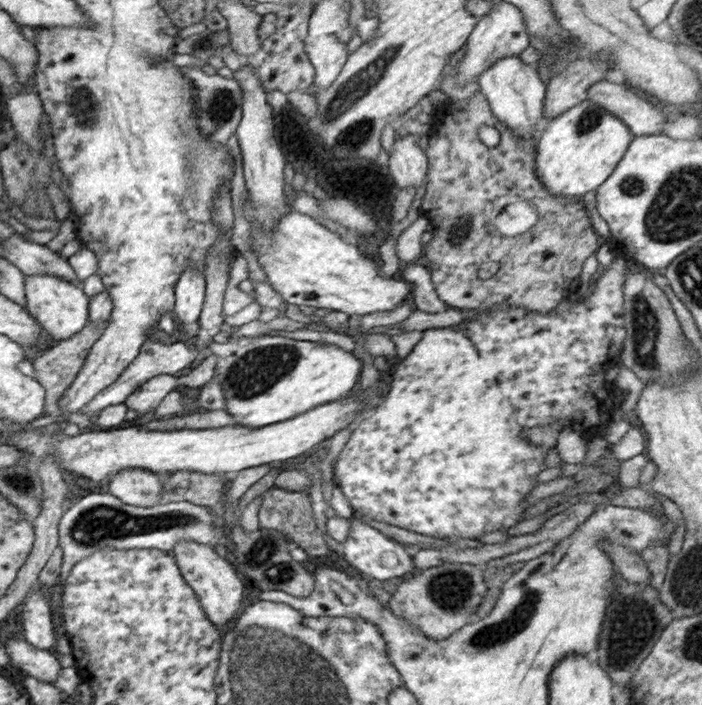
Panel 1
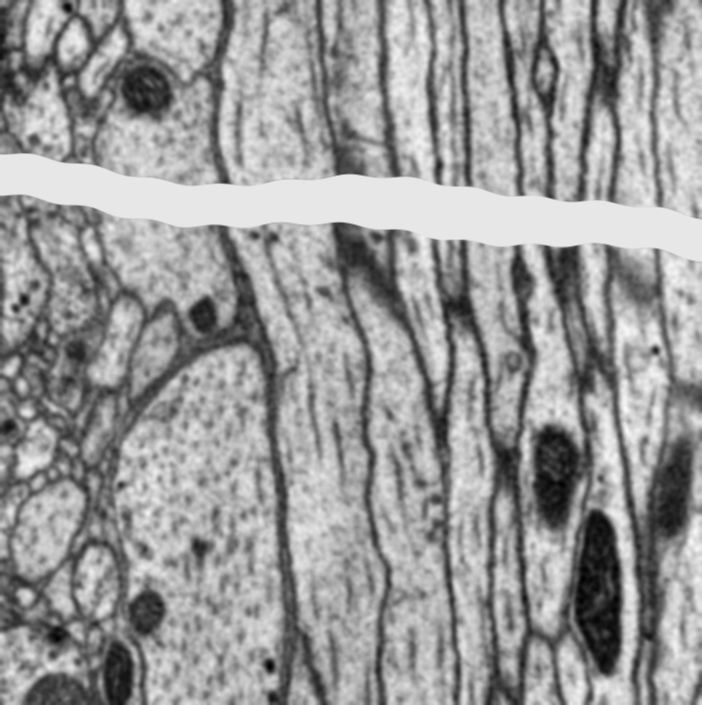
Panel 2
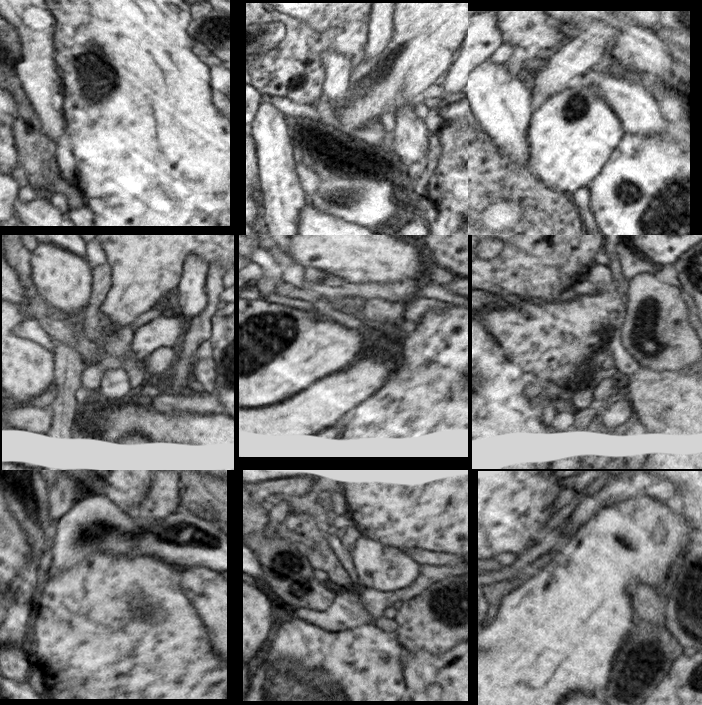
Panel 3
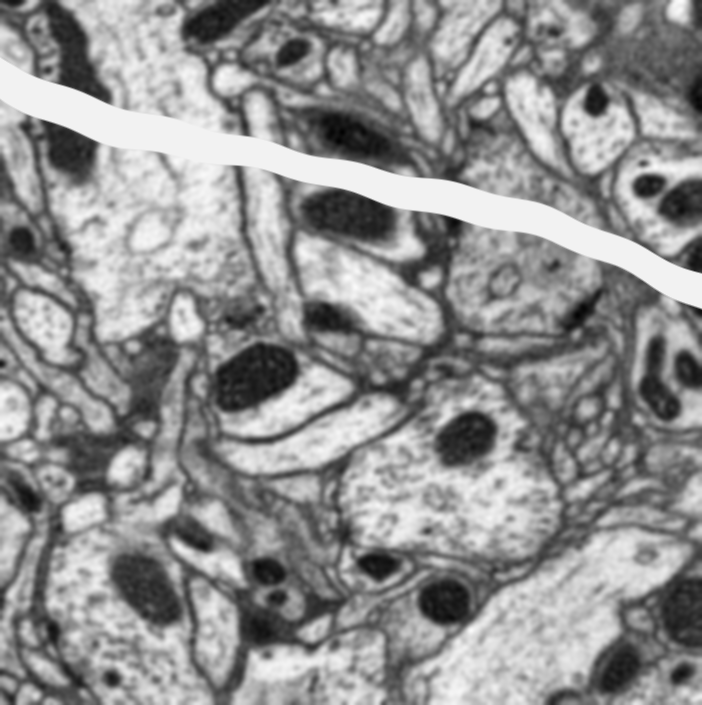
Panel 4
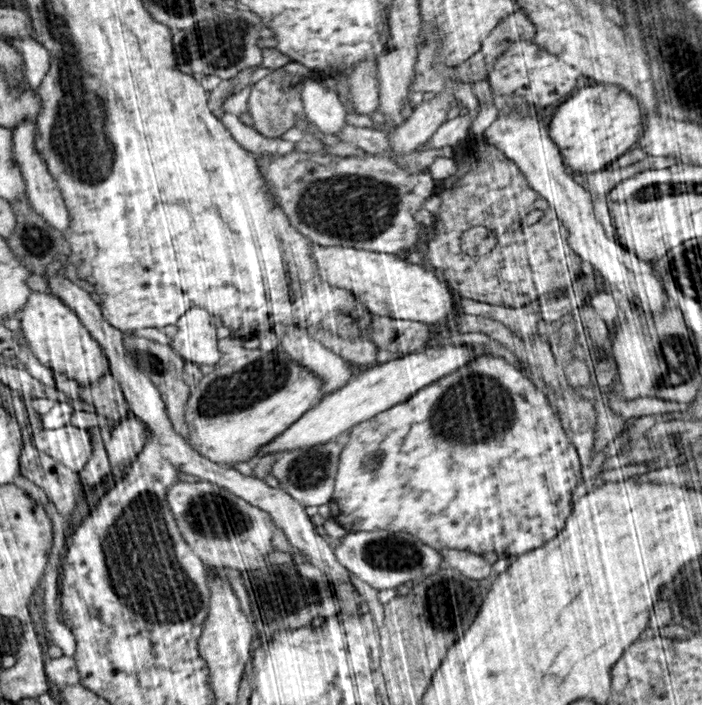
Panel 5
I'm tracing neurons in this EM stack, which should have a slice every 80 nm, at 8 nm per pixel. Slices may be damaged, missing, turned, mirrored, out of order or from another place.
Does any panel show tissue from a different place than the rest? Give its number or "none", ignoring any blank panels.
2

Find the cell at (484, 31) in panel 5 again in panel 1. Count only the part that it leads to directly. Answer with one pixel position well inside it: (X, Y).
(419, 5)

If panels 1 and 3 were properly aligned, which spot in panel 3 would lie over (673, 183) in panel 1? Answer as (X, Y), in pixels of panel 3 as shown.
(665, 184)

